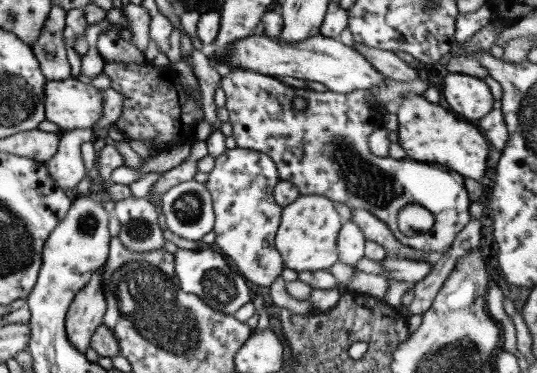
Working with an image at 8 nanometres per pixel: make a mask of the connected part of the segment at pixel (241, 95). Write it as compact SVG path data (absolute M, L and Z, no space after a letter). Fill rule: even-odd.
M254 70L226 71L221 74L220 89L224 92L224 108L228 112L228 122L232 131L230 136L235 145L270 156L276 167L279 180L290 181L300 195L320 195L332 202L342 202L350 209L364 209L381 220L396 241L414 250L440 251L444 253L456 235L469 223L469 203L463 182L464 178L437 164L416 162L408 157L391 159L390 156L376 157L368 150L368 135L382 125L382 116L375 107L364 103L366 91L358 89L350 93L334 91L316 92L309 88L296 88L262 75ZM302 97L306 107L302 110L292 108L292 99ZM408 203L420 203L424 209L432 211L434 225L422 237L405 237L396 229L398 210Z

